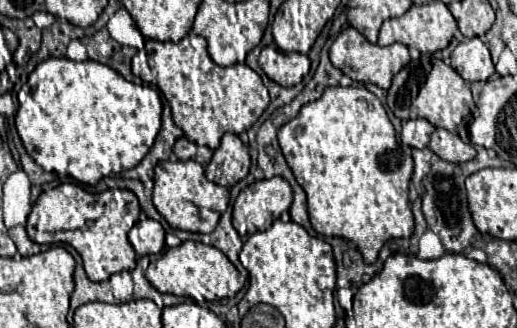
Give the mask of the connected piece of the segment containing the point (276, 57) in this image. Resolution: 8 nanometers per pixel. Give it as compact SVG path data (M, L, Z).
M265 46L259 56L263 72L281 86L295 86L309 74L309 58L299 52L281 52L275 46Z

